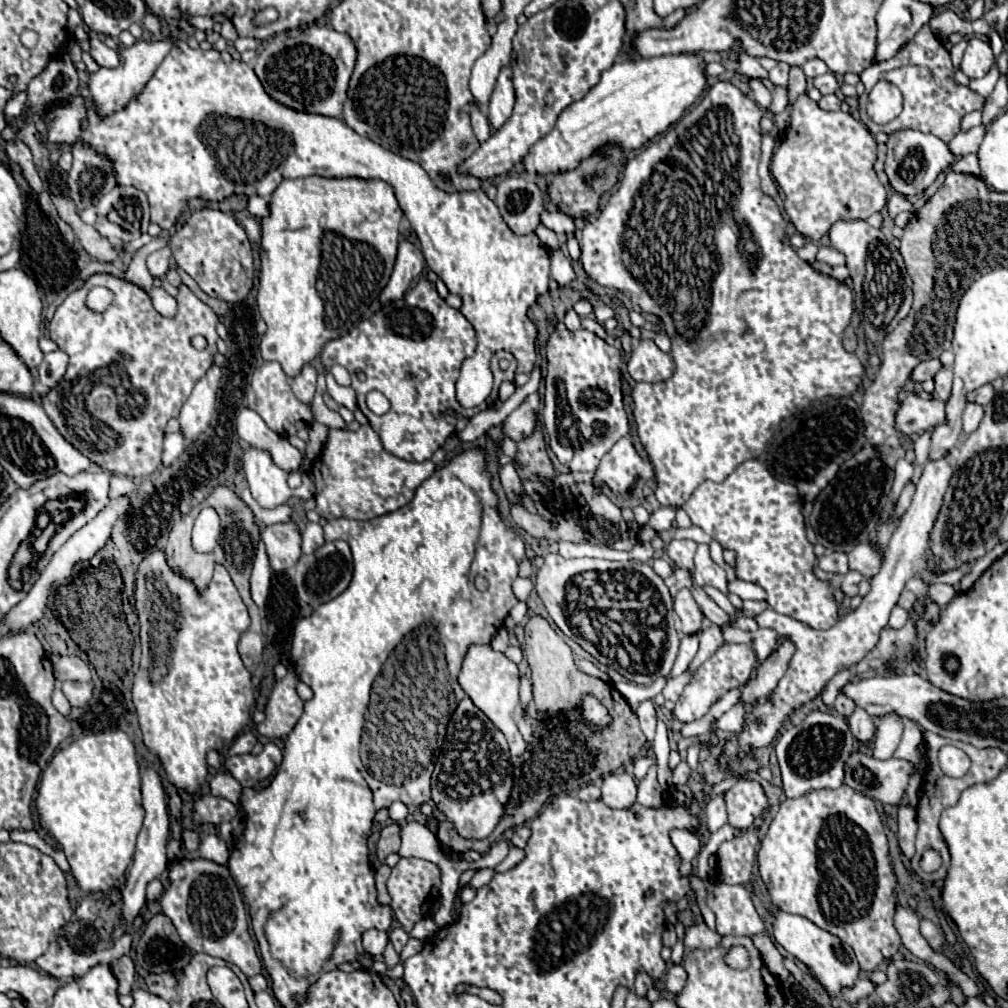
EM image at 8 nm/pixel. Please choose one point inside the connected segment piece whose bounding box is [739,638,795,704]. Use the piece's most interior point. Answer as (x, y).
(772, 670)

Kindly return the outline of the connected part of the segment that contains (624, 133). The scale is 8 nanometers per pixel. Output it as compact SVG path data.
M667 54L615 62L579 102L573 102L559 114L553 130L523 158L523 166L529 174L553 176L575 170L607 144L617 144L623 152L639 150L673 126L705 90L705 60L699 54Z

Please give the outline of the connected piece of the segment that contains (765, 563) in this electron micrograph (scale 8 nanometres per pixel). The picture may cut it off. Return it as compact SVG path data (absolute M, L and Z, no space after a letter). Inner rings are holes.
M759 460L743 462L725 482L703 482L691 494L691 498L681 506L691 522L705 530L713 540L721 544L725 550L735 552L735 574L745 582L759 584L767 592L769 608L777 614L799 620L815 630L827 630L839 620L839 604L833 596L833 586L829 580L819 580L813 574L815 552L813 544L807 540L805 520L801 514L801 496L793 484L783 484L775 480L771 472Z

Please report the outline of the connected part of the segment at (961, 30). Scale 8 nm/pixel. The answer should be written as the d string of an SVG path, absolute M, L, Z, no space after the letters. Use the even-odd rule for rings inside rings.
M945 8L941 12L937 12L931 20L929 20L929 26L933 30L933 34L941 40L949 38L951 34L961 34L961 36L967 36L967 34L973 34L973 32L983 32L987 34L989 32L989 24L985 20L977 20L977 22L967 22L967 20L961 20L953 10Z

